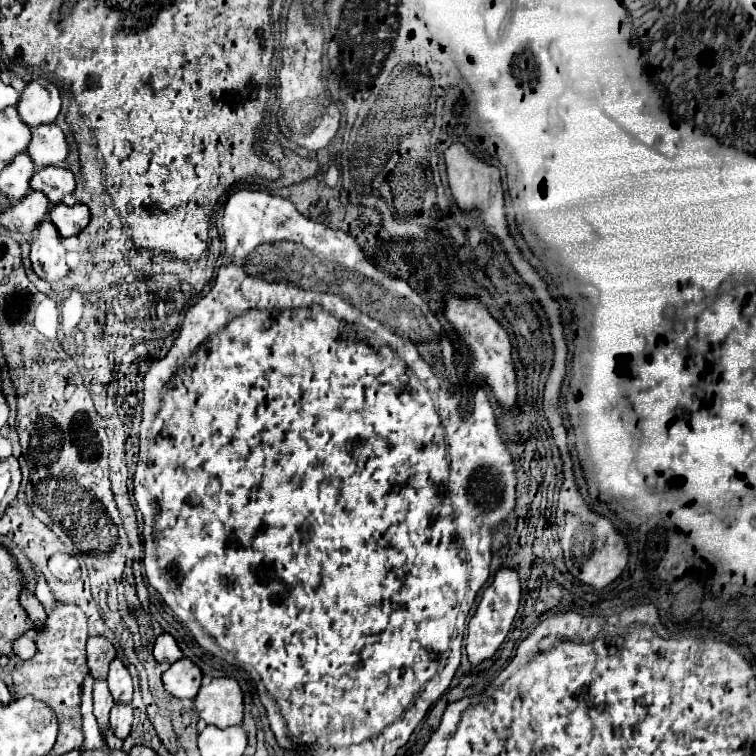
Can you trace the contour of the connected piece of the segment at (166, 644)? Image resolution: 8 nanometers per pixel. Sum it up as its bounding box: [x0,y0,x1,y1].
[154,633,182,665]

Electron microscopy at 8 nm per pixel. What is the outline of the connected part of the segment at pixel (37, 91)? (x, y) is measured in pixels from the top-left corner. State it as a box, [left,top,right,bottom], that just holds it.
[18,77,62,127]

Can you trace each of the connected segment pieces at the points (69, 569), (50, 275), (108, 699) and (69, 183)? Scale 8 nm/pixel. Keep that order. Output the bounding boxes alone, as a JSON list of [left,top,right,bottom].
[[48,553,80,581],[32,217,70,283],[94,679,112,733],[30,167,76,205]]

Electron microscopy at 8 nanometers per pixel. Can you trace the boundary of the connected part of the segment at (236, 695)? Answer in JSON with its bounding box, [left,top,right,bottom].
[194,679,244,729]

